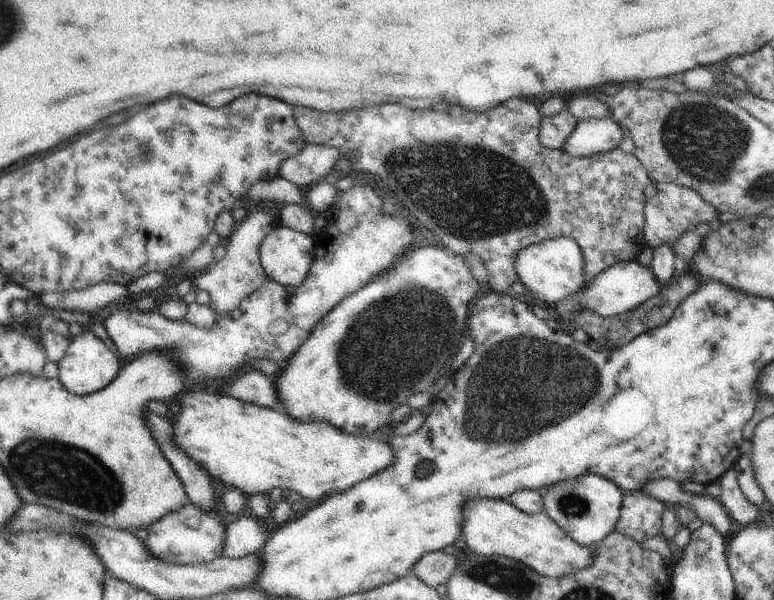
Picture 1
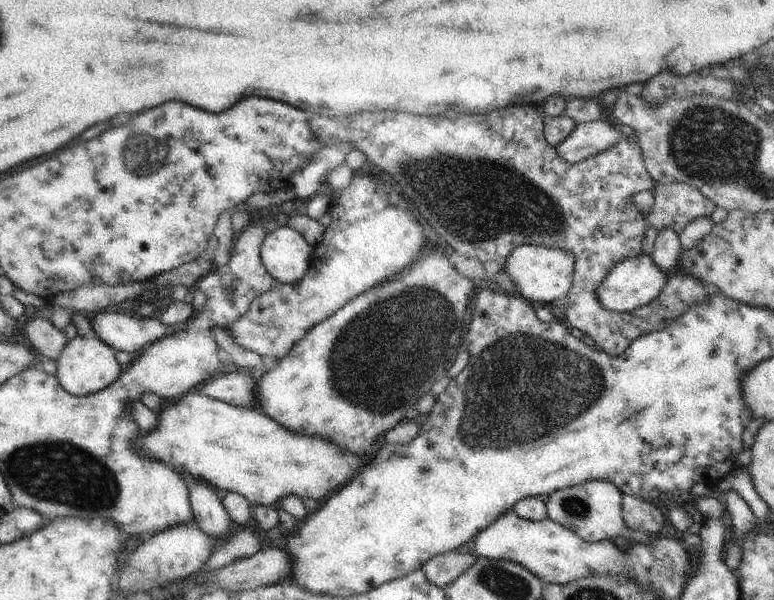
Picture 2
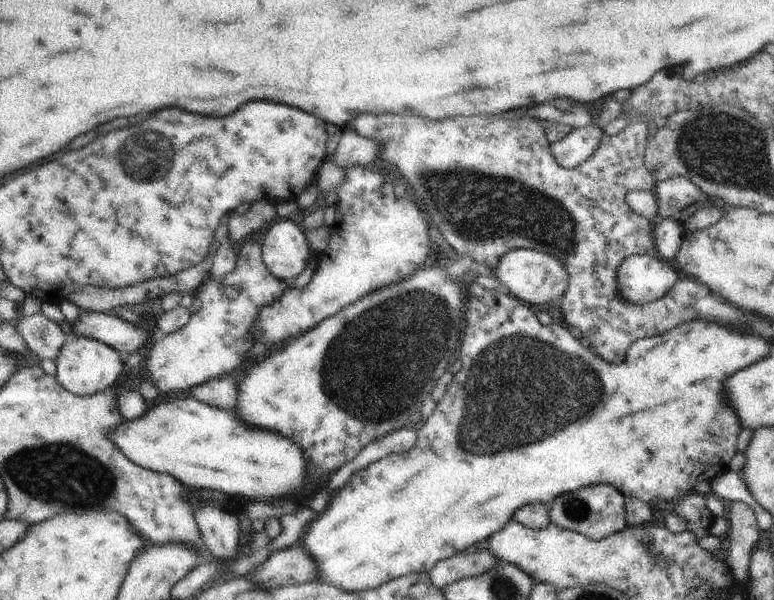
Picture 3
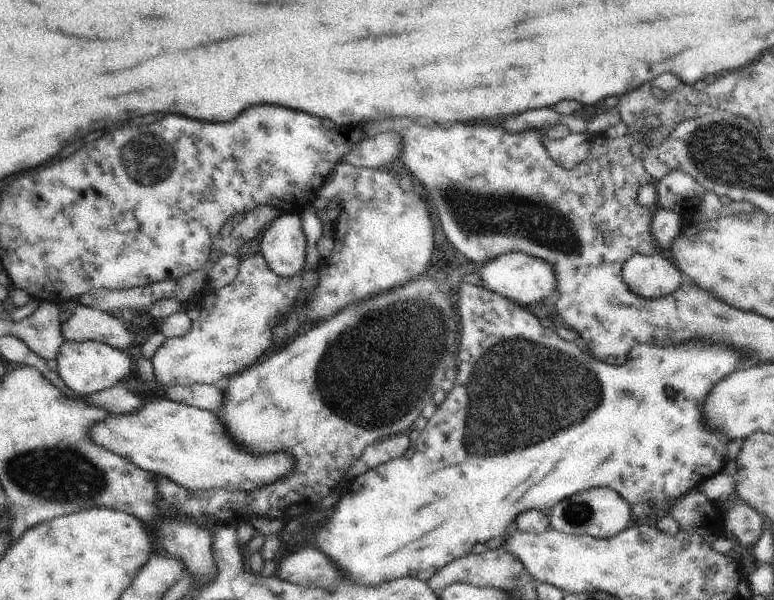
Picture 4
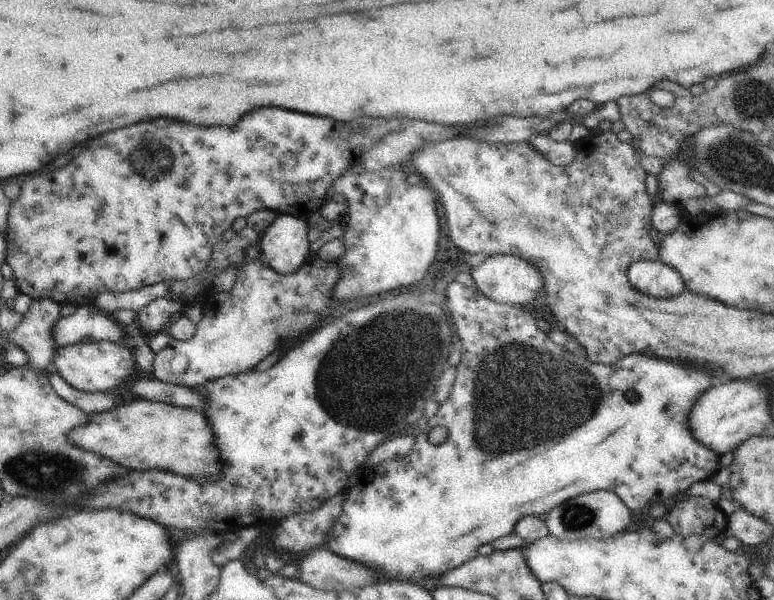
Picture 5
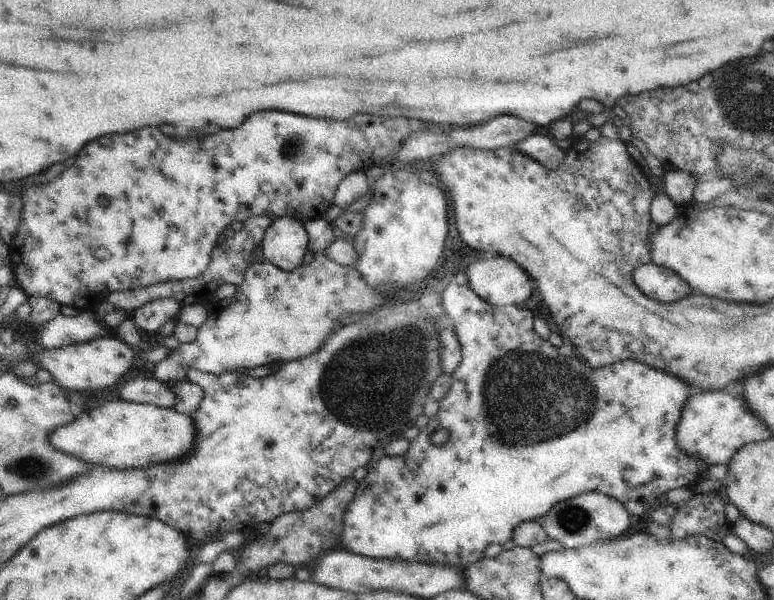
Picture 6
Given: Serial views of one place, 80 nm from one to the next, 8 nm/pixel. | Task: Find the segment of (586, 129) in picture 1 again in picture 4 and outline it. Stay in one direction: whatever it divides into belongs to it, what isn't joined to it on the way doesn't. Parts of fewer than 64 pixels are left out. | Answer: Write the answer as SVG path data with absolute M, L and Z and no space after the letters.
M588 132L585 134L571 133L562 140L550 140L543 134L542 142L554 163L568 170L588 158L588 154L593 148L594 137L595 134L588 134Z

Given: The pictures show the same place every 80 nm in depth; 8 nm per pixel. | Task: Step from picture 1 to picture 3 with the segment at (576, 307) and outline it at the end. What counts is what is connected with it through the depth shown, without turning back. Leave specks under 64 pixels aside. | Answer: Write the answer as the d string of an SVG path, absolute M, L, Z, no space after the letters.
M655 253L633 255L618 268L619 295L632 305L663 298L679 280L676 270Z

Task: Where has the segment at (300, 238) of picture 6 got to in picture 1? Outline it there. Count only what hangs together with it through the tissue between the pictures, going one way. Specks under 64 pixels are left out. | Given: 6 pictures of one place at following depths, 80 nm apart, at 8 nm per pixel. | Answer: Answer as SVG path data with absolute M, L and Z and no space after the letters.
M278 226L262 241L259 257L269 279L296 288L307 277L314 262L315 239Z

